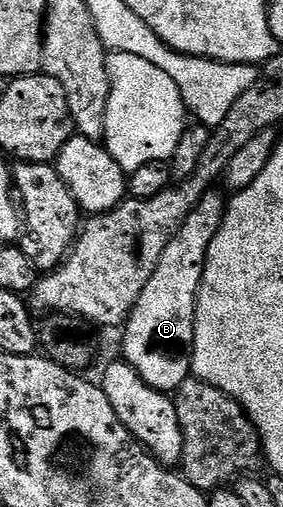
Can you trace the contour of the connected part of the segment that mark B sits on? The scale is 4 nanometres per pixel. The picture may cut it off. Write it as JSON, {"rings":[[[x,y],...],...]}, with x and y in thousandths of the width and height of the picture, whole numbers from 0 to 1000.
{"rings":[[[742,375],[703,391],[604,477],[590,477],[576,509],[562,509],[519,564],[505,564],[505,580],[491,580],[491,596],[477,596],[435,641],[438,716],[463,720],[519,761],[565,773],[622,775],[629,761],[671,748],[696,582],[710,570],[731,493],[774,454],[799,404],[799,389],[781,389],[767,375]]]}

